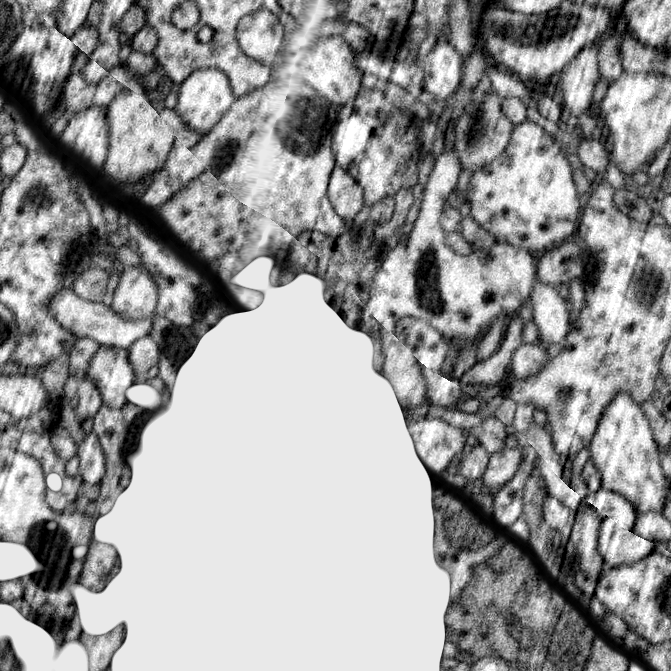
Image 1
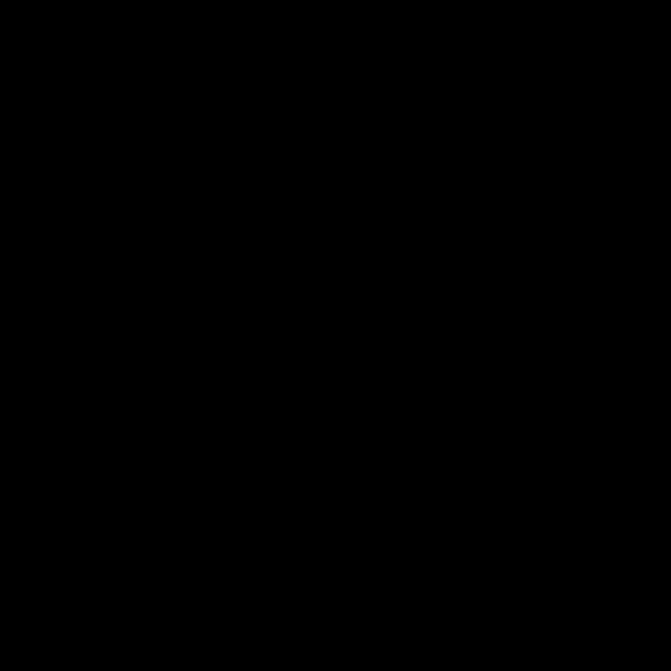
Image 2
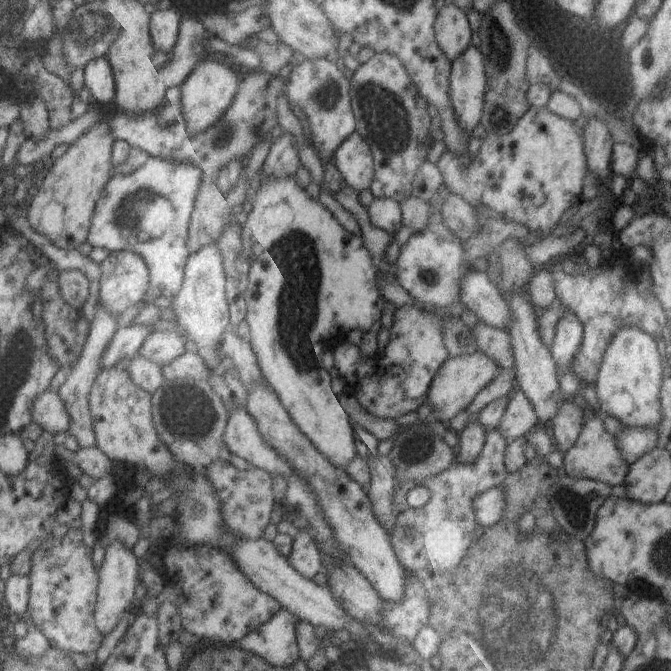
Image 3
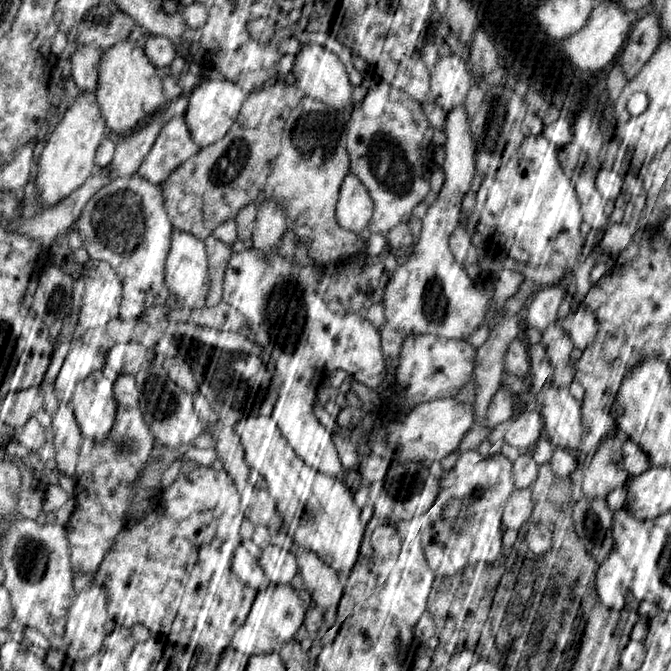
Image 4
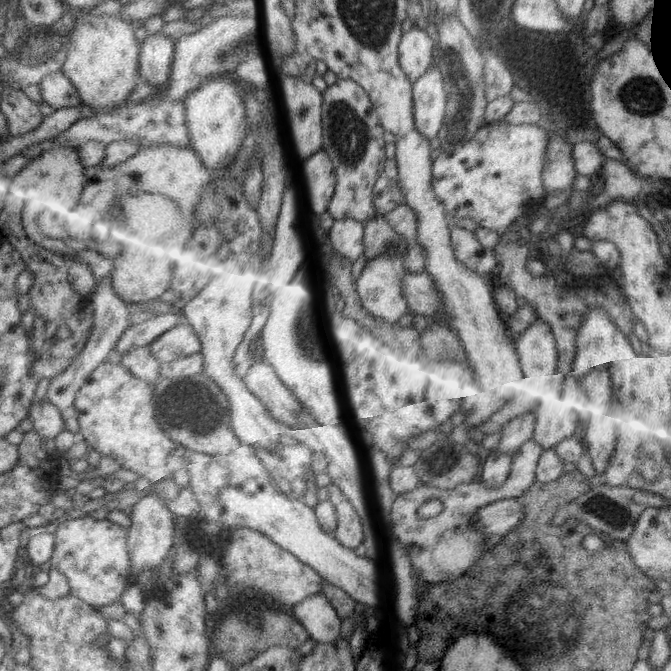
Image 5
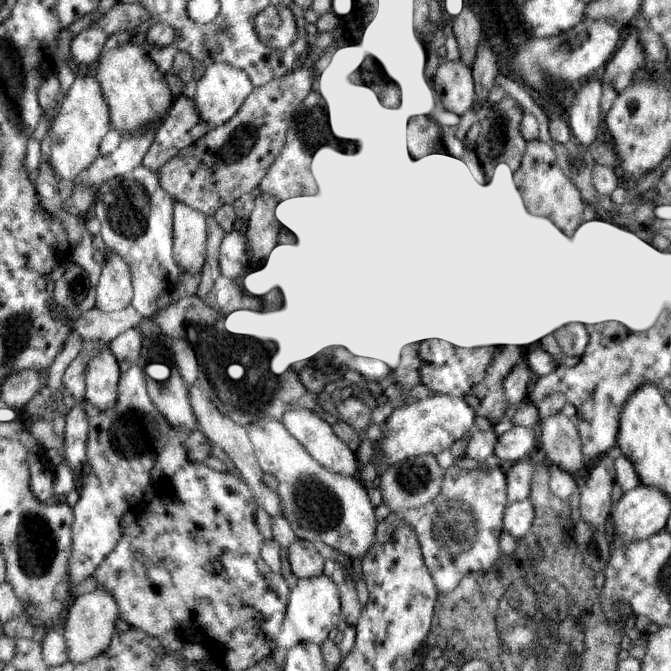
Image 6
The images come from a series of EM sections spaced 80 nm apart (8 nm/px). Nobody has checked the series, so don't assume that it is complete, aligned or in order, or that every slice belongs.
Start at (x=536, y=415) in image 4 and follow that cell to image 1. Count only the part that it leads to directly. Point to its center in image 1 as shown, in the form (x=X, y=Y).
(x=501, y=465)

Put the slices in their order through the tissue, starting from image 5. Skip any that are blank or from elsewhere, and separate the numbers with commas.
5, 3, 4, 6, 1

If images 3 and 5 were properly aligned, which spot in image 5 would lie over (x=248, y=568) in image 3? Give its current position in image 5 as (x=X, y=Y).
(x=289, y=540)

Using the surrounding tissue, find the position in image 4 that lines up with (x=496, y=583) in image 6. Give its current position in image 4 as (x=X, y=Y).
(x=495, y=574)

